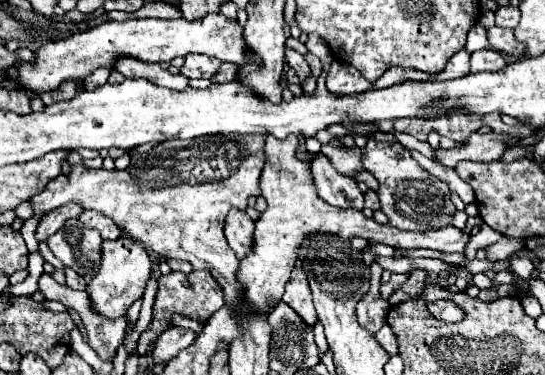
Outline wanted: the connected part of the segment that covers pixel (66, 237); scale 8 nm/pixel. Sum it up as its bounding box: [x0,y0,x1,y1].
[50,219,102,277]

